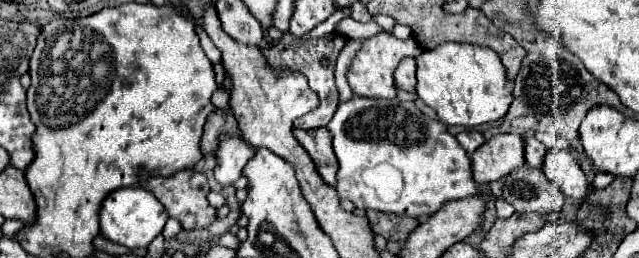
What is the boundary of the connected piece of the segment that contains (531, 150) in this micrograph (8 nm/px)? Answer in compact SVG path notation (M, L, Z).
M535 136L525 138L525 162L533 168L543 168L543 160L547 154L547 146L543 142L539 142Z

